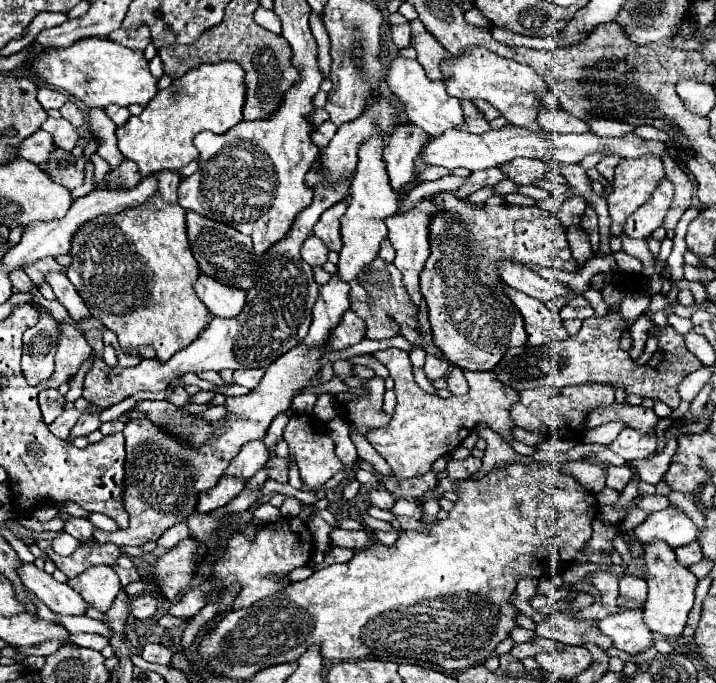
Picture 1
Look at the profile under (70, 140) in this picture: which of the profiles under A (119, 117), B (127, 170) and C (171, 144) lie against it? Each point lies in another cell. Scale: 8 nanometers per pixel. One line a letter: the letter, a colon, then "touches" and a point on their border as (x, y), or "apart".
A: apart
B: apart
C: apart

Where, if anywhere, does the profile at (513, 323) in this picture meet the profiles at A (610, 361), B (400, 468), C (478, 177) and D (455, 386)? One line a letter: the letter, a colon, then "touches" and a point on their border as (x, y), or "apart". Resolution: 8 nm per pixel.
A: touches (505, 353)
B: touches (478, 370)
C: touches (459, 197)
D: touches (458, 367)

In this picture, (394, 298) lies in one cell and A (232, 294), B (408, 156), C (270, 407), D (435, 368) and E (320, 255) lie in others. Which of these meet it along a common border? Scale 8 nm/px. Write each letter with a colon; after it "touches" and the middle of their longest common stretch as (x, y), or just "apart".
A: apart
B: apart
C: touches (363, 321)
D: apart
E: apart

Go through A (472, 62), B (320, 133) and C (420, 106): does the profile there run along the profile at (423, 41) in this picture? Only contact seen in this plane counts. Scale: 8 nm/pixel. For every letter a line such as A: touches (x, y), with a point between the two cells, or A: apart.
A: touches (441, 64)
B: apart
C: touches (425, 71)

